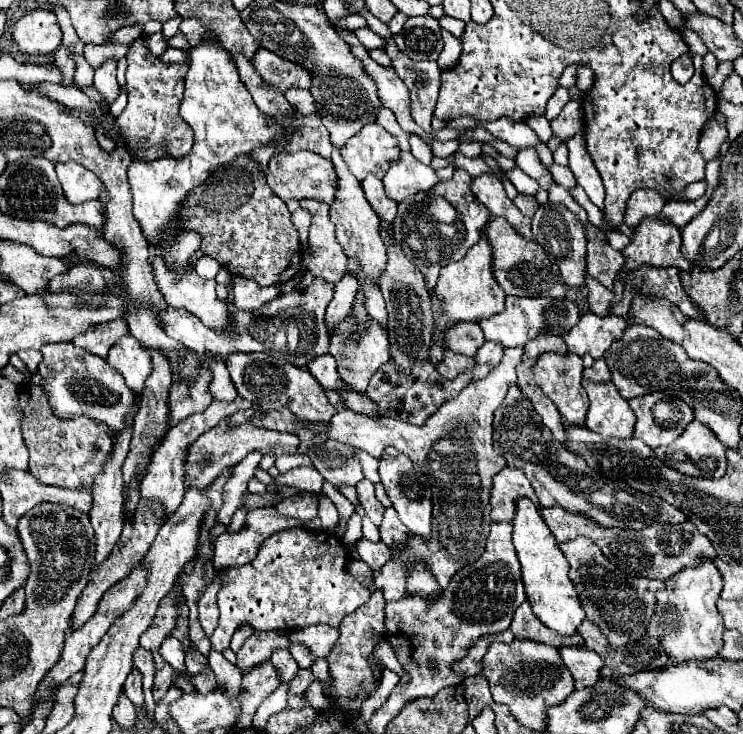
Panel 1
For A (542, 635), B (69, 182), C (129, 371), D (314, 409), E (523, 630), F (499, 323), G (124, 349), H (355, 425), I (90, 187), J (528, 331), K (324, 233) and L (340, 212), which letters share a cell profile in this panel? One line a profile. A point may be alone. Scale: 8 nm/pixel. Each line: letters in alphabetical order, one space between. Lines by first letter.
A E
B I
C G
D
F J
H
K
L

